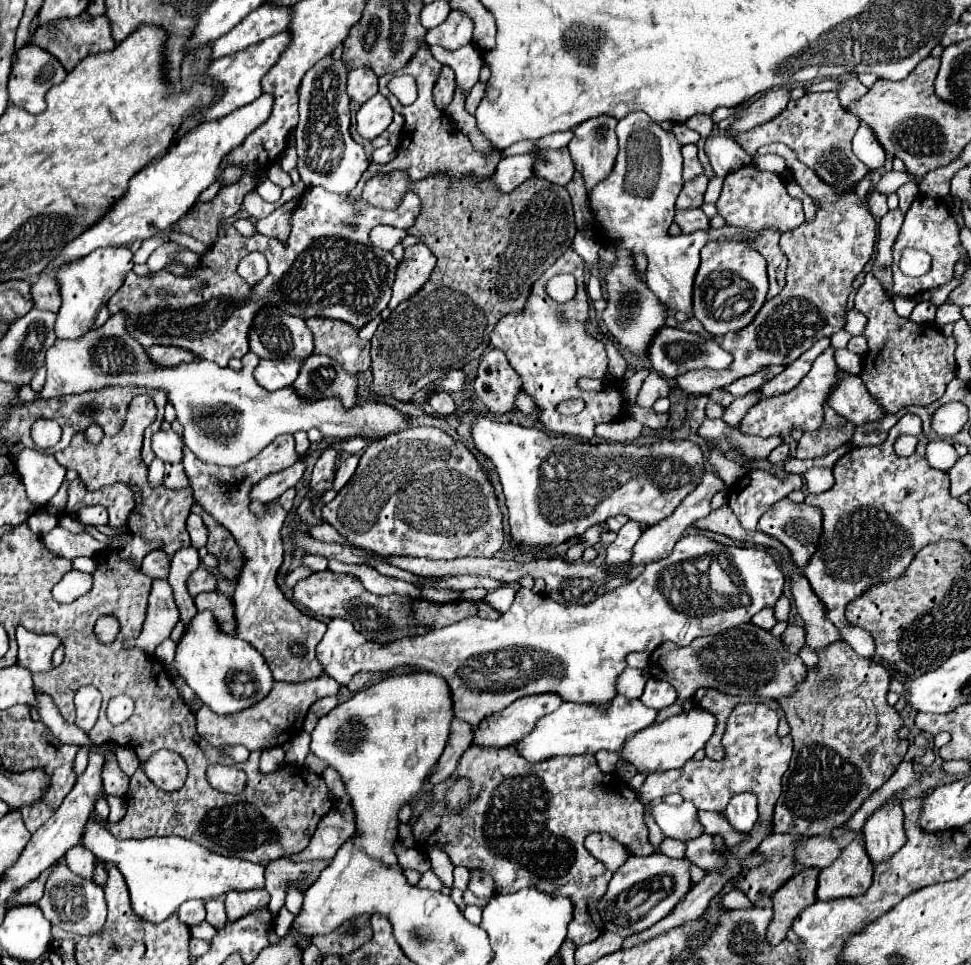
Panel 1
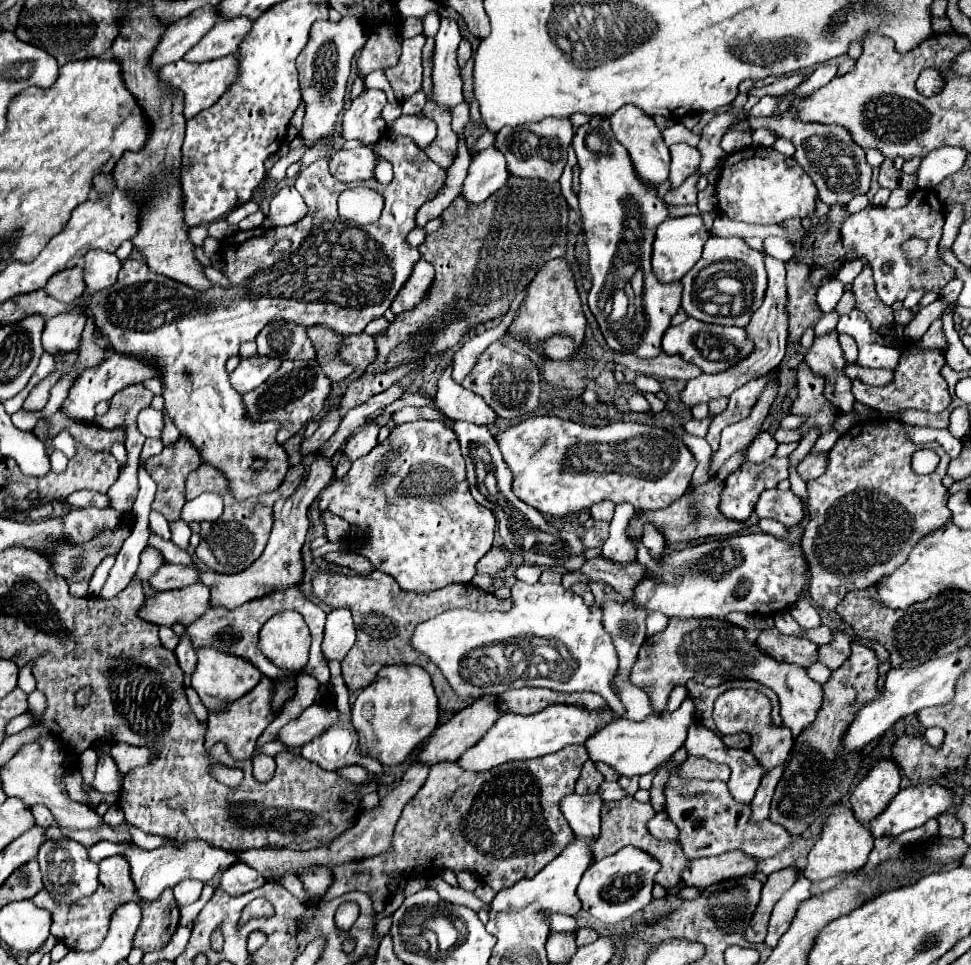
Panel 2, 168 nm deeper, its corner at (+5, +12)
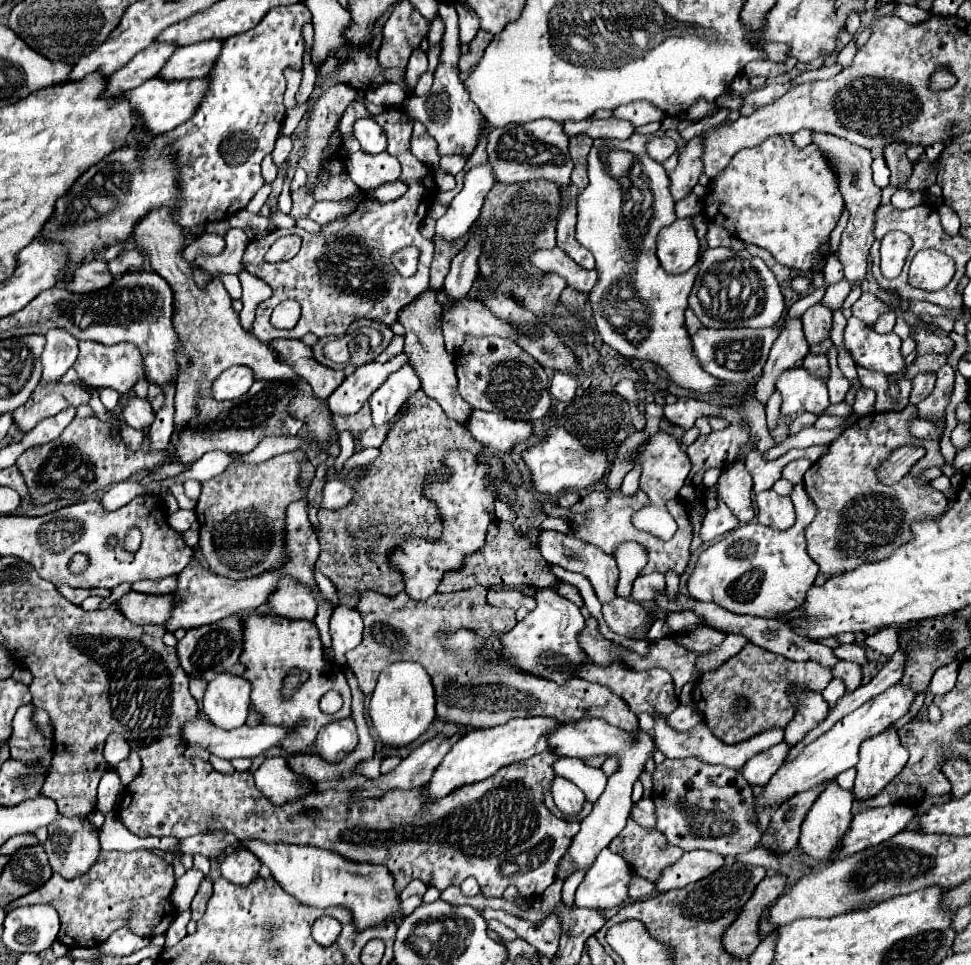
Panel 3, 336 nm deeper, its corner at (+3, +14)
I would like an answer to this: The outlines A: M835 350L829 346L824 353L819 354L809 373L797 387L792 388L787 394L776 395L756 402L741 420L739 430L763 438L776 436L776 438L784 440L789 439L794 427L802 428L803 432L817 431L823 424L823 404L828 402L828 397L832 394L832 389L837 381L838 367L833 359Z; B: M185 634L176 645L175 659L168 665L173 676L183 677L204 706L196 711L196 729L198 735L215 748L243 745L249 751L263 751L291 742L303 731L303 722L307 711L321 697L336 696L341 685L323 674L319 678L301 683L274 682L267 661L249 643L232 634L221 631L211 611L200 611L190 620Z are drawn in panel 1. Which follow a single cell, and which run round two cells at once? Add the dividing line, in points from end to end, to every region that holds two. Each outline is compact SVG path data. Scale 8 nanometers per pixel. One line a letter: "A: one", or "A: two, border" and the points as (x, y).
A: one
B: two, border (273, 681), (272, 687), (259, 702), (254, 702), (235, 713), (219, 714), (204, 706)

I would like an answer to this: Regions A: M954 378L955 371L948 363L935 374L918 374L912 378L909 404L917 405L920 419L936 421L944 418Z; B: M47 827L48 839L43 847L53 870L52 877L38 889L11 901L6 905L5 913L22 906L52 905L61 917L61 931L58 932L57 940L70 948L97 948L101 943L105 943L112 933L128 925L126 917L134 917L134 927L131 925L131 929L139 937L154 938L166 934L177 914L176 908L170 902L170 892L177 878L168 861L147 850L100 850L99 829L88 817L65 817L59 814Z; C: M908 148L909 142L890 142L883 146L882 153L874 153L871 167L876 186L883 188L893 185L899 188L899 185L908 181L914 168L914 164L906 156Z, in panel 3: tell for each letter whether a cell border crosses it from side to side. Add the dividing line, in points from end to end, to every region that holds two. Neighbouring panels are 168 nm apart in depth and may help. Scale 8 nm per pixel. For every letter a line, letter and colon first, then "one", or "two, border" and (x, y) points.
A: two, border (935, 374), (932, 391), (916, 404)
B: two, border (101, 850), (97, 854), (96, 859), (79, 876), (66, 879), (56, 871), (53, 872)
C: two, border (882, 153), (882, 159), (890, 173), (891, 184)

